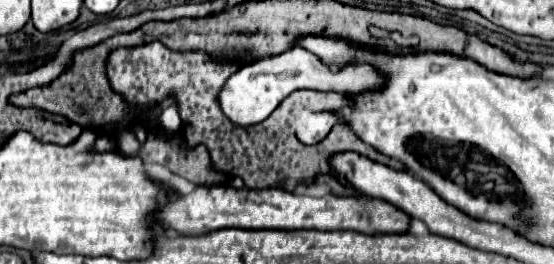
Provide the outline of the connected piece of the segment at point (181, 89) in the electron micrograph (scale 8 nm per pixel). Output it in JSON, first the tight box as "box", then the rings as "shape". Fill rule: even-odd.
{"box":[107,44,407,192],"shape":[[[147,44],[139,48],[129,50],[115,50],[107,56],[107,76],[109,86],[113,92],[121,94],[129,106],[135,106],[139,110],[149,110],[153,106],[161,106],[165,100],[173,98],[179,108],[179,116],[183,120],[183,138],[189,148],[195,148],[199,144],[205,144],[211,156],[211,168],[215,172],[227,174],[227,176],[239,176],[247,188],[281,188],[287,192],[295,192],[297,186],[309,186],[315,182],[315,176],[319,174],[331,174],[335,176],[343,186],[351,186],[343,176],[339,176],[329,160],[331,156],[339,152],[357,152],[373,162],[387,164],[395,170],[407,170],[403,164],[391,160],[389,156],[383,156],[375,150],[371,150],[369,144],[363,144],[359,140],[349,124],[337,124],[337,130],[331,130],[329,136],[315,144],[305,146],[295,136],[295,120],[307,110],[307,112],[343,112],[343,108],[351,108],[351,100],[347,96],[337,92],[315,92],[315,90],[299,90],[291,92],[275,112],[253,126],[237,126],[223,116],[223,110],[219,108],[219,88],[227,82],[227,76],[231,72],[239,70],[243,62],[243,56],[213,56],[203,50],[193,52],[171,52],[167,46]]]}

